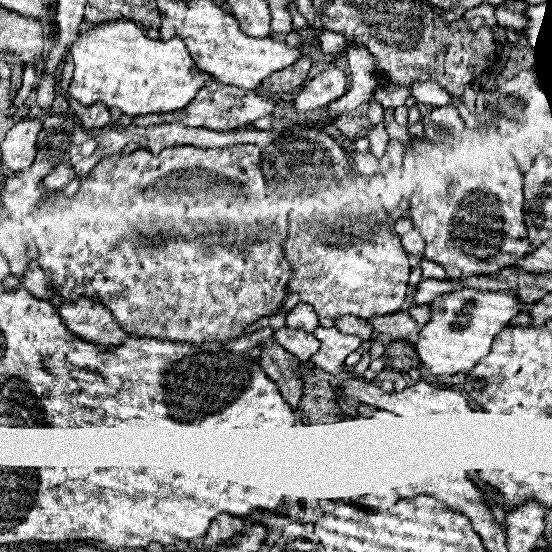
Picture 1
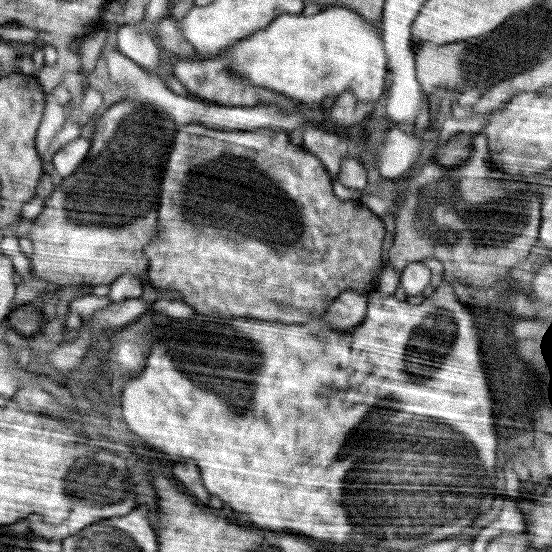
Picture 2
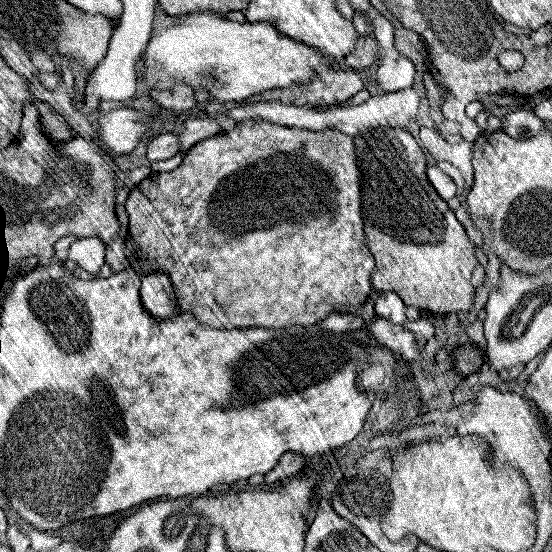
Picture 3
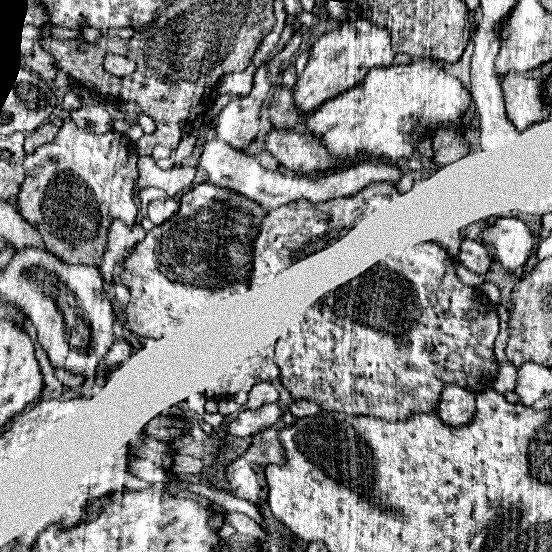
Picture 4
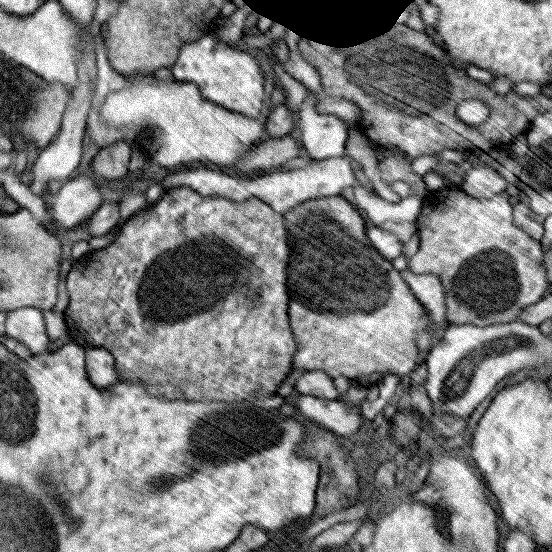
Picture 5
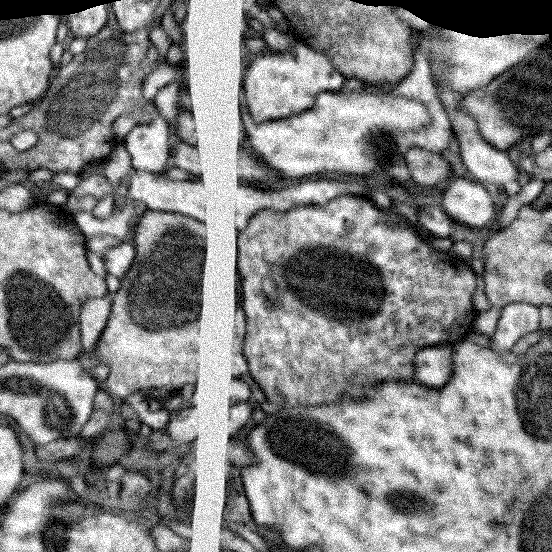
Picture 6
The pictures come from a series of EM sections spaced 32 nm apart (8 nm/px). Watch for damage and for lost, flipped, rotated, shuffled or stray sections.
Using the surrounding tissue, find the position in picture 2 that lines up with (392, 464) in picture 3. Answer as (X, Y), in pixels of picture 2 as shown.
(73, 446)

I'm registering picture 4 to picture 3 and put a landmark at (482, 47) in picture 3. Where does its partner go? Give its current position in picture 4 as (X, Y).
(155, 63)

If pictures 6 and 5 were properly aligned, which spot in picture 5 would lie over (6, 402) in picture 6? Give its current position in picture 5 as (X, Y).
(514, 362)

